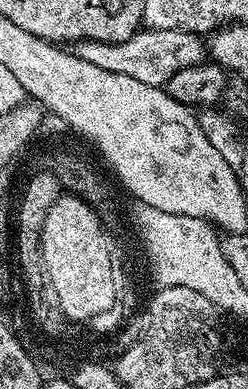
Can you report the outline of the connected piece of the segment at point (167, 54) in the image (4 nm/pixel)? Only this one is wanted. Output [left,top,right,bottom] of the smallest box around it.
[73,29,209,88]

